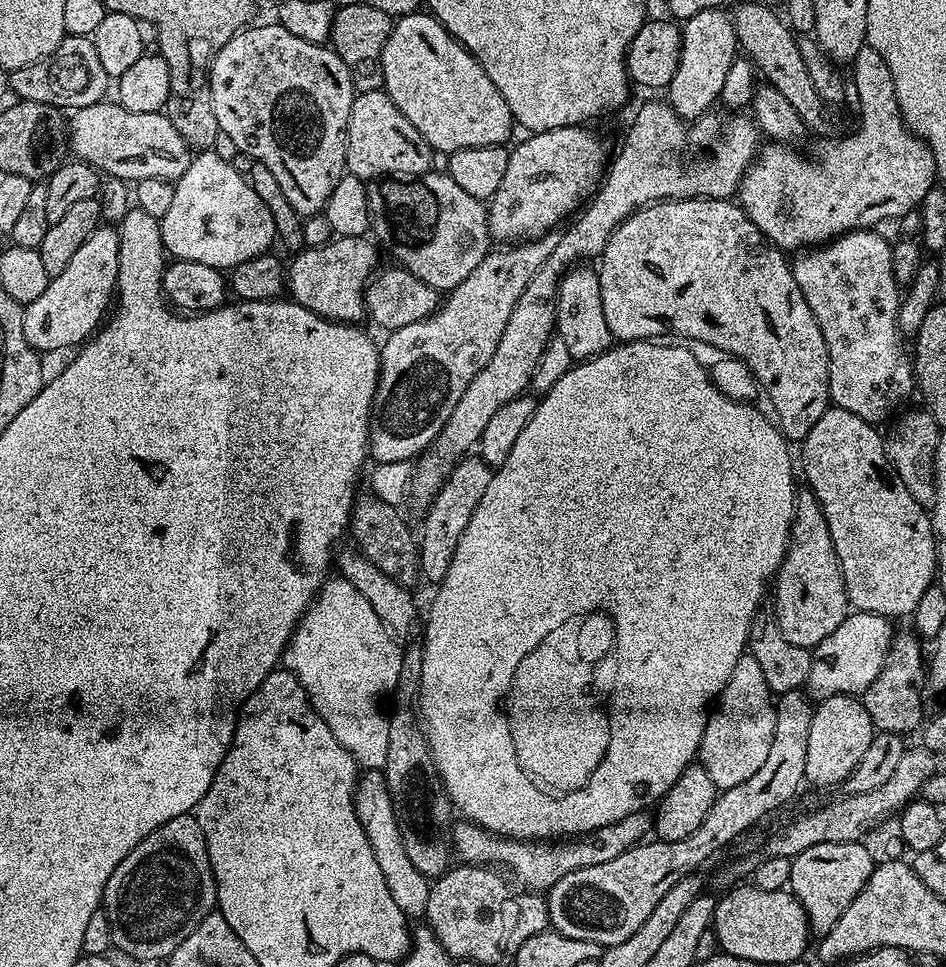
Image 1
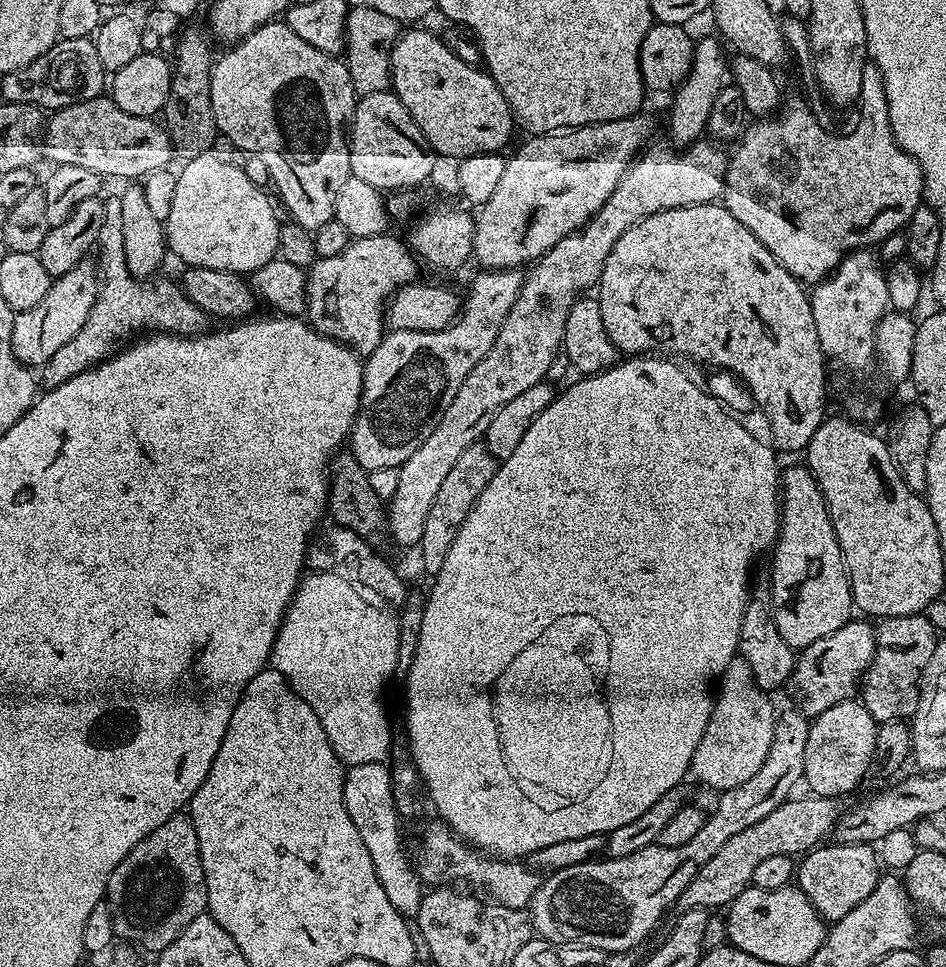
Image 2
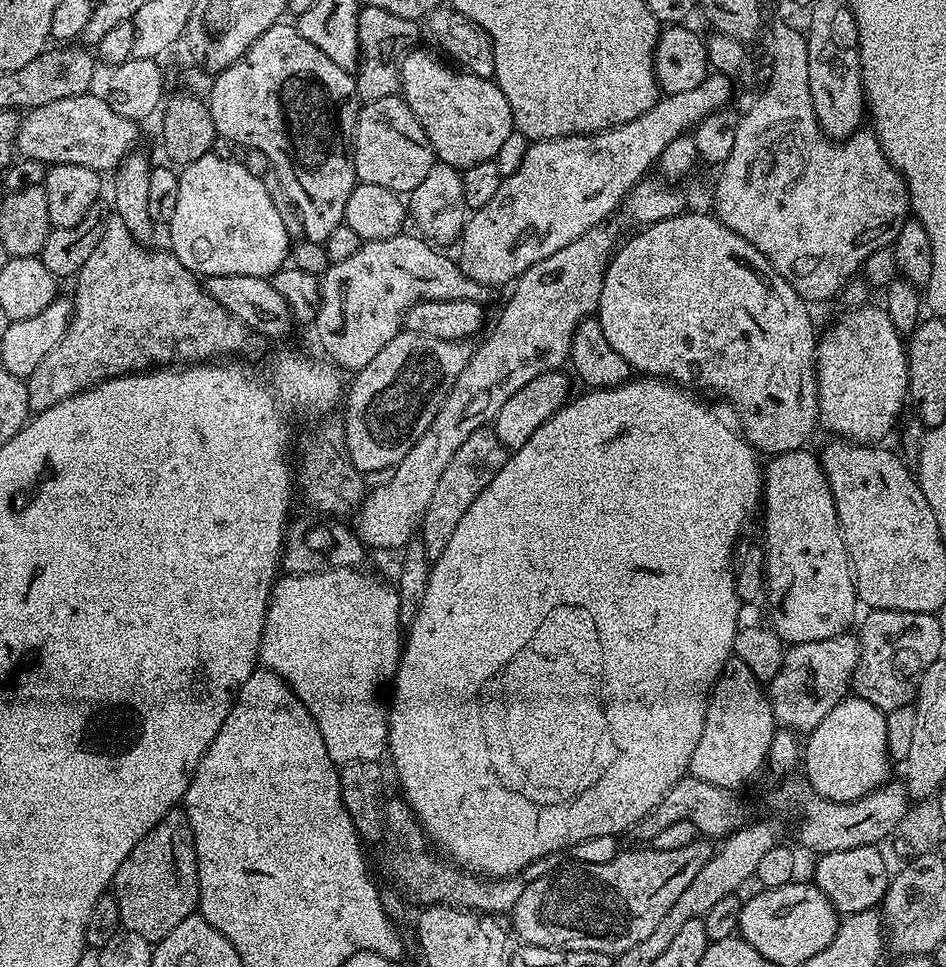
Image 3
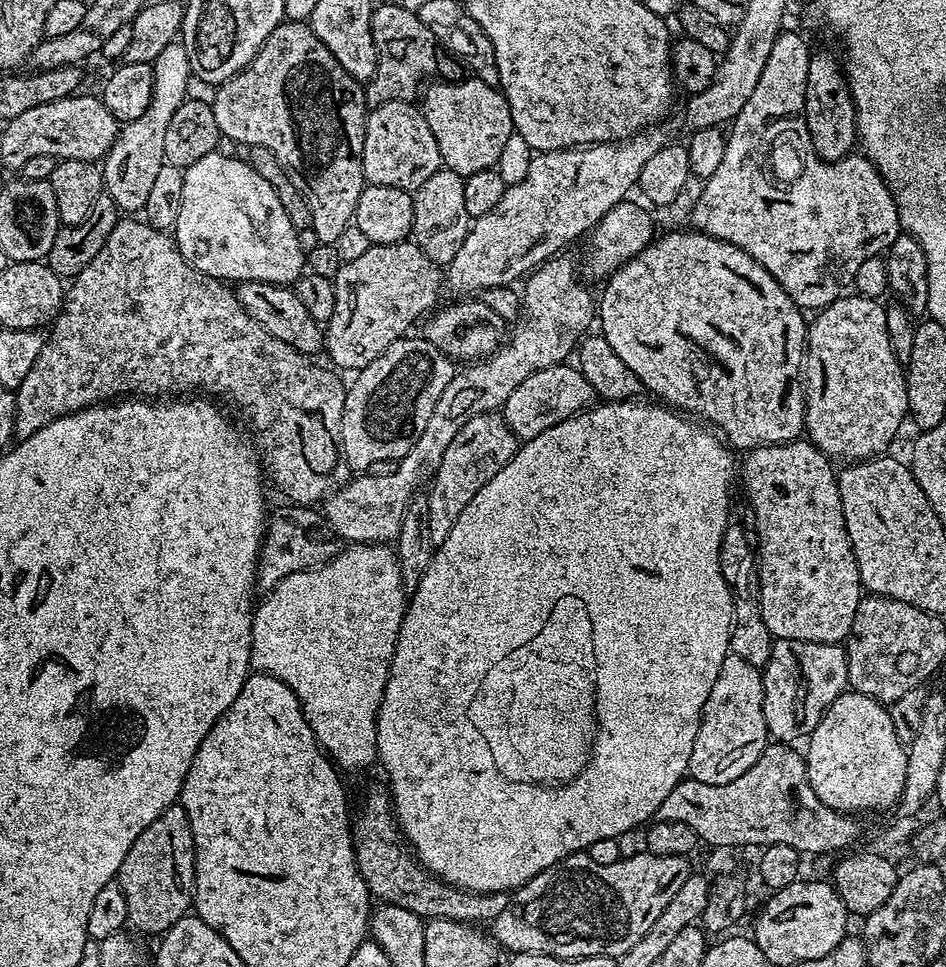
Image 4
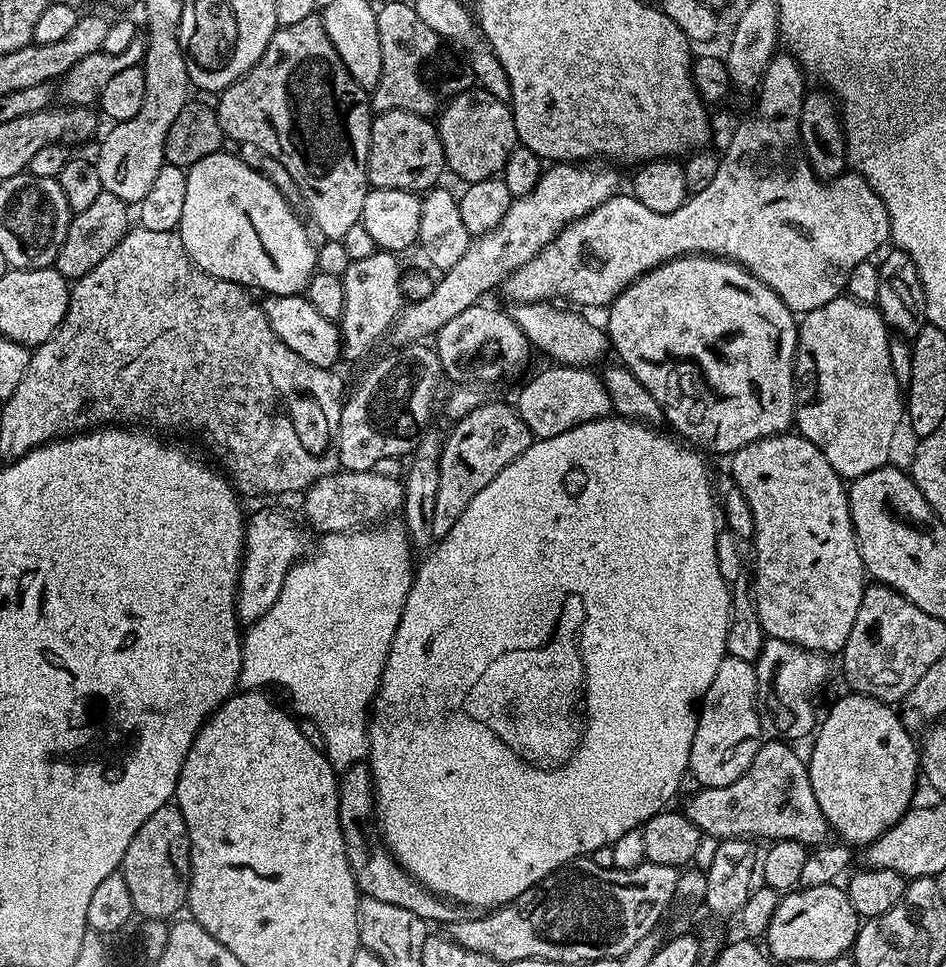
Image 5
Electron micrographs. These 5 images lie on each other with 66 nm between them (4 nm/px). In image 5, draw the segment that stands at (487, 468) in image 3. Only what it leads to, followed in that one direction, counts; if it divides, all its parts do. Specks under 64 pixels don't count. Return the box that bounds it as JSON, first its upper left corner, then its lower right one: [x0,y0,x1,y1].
[433,402,533,537]

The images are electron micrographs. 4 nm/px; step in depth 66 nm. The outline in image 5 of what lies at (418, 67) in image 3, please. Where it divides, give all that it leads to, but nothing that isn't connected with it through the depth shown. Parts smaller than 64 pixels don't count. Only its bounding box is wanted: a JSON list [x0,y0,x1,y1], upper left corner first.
[438,90,518,185]

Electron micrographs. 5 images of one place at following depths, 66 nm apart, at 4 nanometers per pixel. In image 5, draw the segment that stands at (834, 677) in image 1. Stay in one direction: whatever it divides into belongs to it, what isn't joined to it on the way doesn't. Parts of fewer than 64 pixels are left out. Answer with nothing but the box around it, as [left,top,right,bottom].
[755,639,829,742]

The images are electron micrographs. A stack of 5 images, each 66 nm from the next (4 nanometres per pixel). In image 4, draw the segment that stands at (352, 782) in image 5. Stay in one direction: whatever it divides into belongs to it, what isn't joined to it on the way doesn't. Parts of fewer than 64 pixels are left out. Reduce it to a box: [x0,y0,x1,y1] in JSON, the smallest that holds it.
[352,783,510,926]

